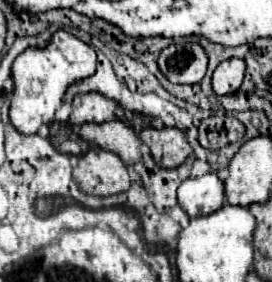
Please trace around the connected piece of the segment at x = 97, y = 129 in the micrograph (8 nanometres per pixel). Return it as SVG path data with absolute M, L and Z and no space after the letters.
M120 120L102 124L82 124L80 136L88 142L96 142L104 150L116 152L124 160L124 164L136 164L142 156L142 140L130 126Z

